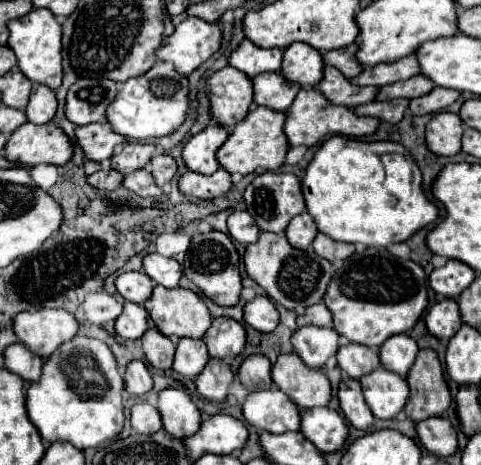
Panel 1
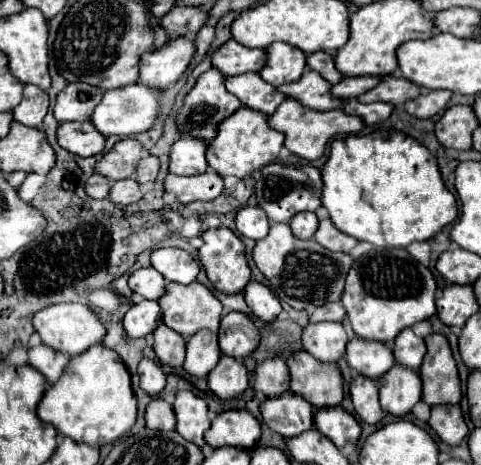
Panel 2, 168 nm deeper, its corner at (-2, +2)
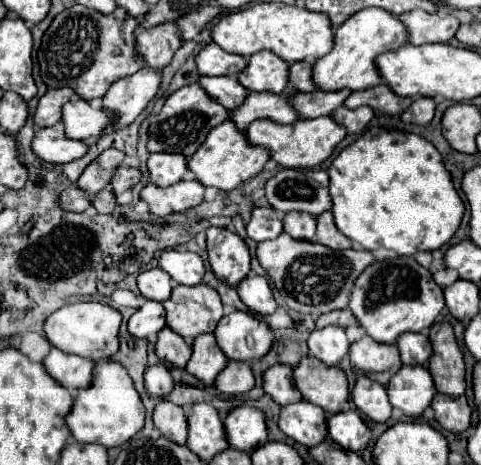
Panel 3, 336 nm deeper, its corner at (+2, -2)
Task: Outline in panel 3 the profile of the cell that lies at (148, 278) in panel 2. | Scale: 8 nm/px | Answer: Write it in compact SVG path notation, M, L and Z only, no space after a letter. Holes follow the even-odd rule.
M151 268L141 272L137 276L137 286L145 298L155 302L165 302L173 290L171 278L161 268Z

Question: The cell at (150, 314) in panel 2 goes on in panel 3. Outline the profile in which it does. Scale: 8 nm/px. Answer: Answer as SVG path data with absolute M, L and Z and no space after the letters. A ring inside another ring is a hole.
M147 300L131 318L129 318L129 334L135 338L147 338L149 334L157 334L165 326L165 308L155 302Z

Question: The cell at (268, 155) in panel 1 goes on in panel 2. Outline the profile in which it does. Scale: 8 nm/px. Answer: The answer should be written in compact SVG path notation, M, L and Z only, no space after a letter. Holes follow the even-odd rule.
M239 108L235 114L223 120L223 124L219 124L217 136L207 146L207 164L223 178L225 176L245 178L253 170L275 162L283 146L283 140L285 136L281 132L275 132L267 124L267 116L263 112L255 112L251 108Z

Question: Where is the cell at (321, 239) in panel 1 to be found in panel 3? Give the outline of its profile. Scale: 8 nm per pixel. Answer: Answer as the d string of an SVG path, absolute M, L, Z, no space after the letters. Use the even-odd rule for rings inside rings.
M323 212L319 218L317 218L317 242L319 244L325 244L333 250L347 250L347 248L353 248L353 242L349 238L345 238L337 228L335 228L335 222L333 222L333 214L331 212Z

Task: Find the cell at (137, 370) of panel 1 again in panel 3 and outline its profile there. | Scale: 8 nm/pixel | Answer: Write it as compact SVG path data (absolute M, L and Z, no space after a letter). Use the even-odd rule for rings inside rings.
M157 364L157 366L149 366L147 372L143 374L145 378L145 390L151 398L167 398L173 390L173 378L167 370L165 364Z

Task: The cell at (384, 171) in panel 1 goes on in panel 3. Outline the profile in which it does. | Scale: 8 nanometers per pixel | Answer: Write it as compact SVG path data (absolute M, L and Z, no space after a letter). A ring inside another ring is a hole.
M369 128L329 166L335 226L365 250L387 248L399 256L443 246L459 228L465 206L451 184L441 154L417 134Z

